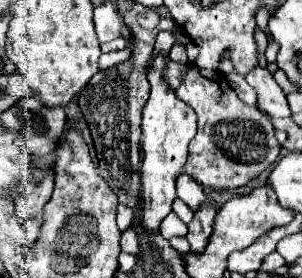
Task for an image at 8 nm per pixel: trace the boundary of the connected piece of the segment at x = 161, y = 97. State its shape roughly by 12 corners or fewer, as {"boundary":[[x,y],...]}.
{"boundary":[[168,55],[148,69],[142,115],[142,221],[172,211],[196,113],[168,87]]}

